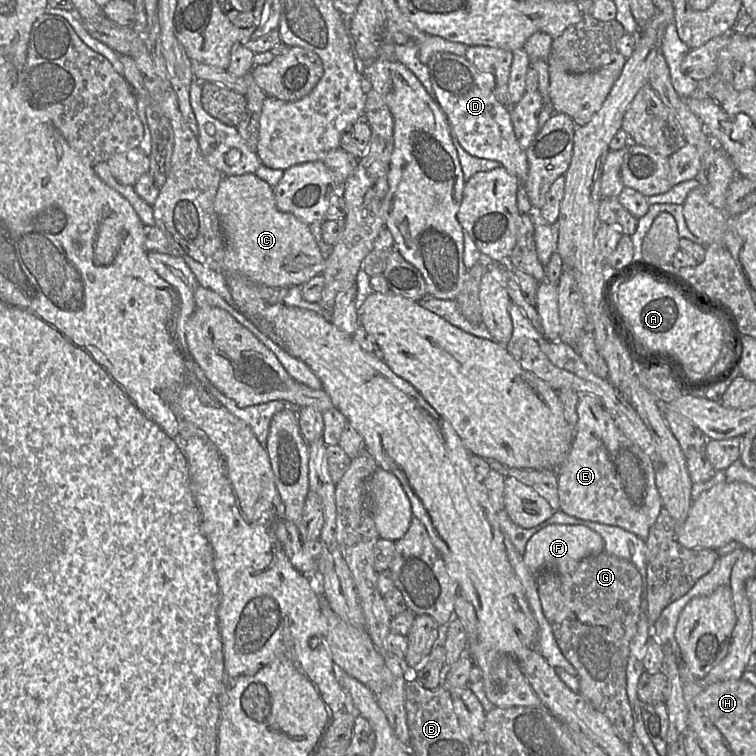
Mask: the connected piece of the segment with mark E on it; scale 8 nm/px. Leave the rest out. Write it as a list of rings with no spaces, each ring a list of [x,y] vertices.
[[[580,394],[577,416],[569,453],[557,469],[559,510],[579,519],[619,526],[645,540],[663,509],[662,498],[656,485],[653,460],[624,434],[596,396]]]

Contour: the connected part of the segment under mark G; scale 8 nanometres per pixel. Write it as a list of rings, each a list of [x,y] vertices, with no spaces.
[[[603,551],[582,559],[570,574],[563,575],[553,570],[544,570],[535,577],[535,582],[543,614],[551,625],[557,645],[576,670],[580,695],[602,713],[618,736],[628,743],[635,733],[633,711],[626,690],[626,667],[630,643],[639,620],[642,592],[640,573],[630,561]]]

